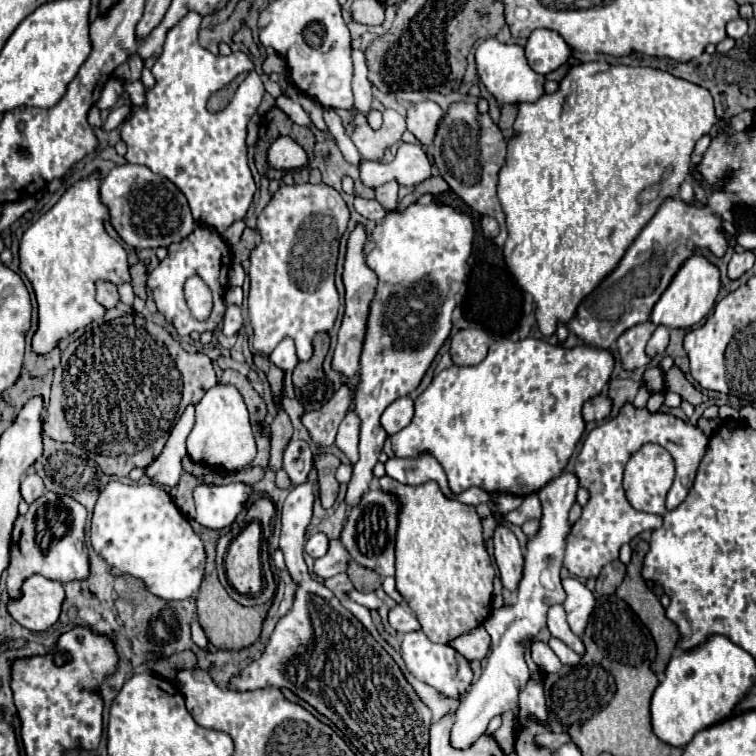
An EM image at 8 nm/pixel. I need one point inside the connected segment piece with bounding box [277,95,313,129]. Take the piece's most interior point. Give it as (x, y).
(298, 113)

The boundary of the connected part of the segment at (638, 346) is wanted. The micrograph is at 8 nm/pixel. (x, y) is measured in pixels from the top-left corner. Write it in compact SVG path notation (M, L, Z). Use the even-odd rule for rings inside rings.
M645 321L643 325L635 325L627 329L627 333L623 333L617 339L617 347L623 357L625 369L635 369L635 367L651 363L651 359L645 355L645 345L651 339L653 331L655 331L655 325L651 321Z

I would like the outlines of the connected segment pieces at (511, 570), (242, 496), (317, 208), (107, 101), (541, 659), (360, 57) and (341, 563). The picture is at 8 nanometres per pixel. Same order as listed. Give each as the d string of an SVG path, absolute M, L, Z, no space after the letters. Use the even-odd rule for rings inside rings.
M497 525L493 543L495 543L495 561L501 573L503 587L515 593L523 577L523 551L519 547L519 541L507 525Z
M231 483L221 487L199 485L195 489L195 521L209 529L223 529L231 525L247 501L253 487L243 483Z
M281 185L279 191L271 197L269 205L257 219L257 229L261 233L261 243L251 251L251 267L249 267L249 321L255 331L253 347L263 355L269 355L283 337L295 339L297 357L307 361L311 357L311 339L321 331L331 331L337 319L339 295L335 289L335 263L339 255L339 239L347 229L349 209L341 195L321 185Z
M111 77L111 79L107 81L107 85L103 87L103 93L101 93L99 101L97 101L97 107L99 107L101 111L103 111L103 109L111 109L111 107L115 105L115 101L121 97L123 91L125 91L125 89L123 89L123 83L121 83L119 79Z
M529 641L529 647L531 647L533 661L537 663L537 667L541 667L541 671L557 673L561 669L561 661L555 657L555 653L545 641Z
M353 51L353 65L355 65L355 75L353 75L353 95L355 95L355 107L361 113L371 111L371 83L367 79L367 63L365 63L365 53L363 51Z
M331 539L329 551L315 561L313 573L321 579L327 579L327 577L333 577L337 573L345 573L349 567L349 561L351 561L351 557L349 557L347 549L343 549L341 539Z

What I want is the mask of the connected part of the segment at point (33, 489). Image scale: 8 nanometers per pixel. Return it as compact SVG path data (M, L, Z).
M25 475L21 481L21 497L31 505L35 499L39 499L45 493L45 485L39 475Z

